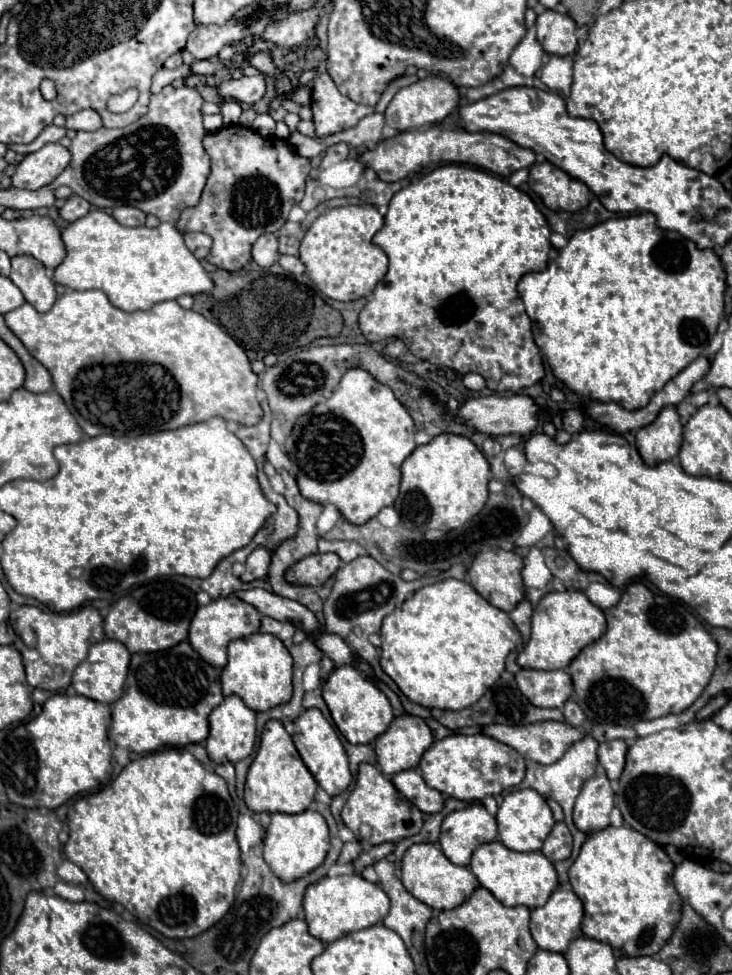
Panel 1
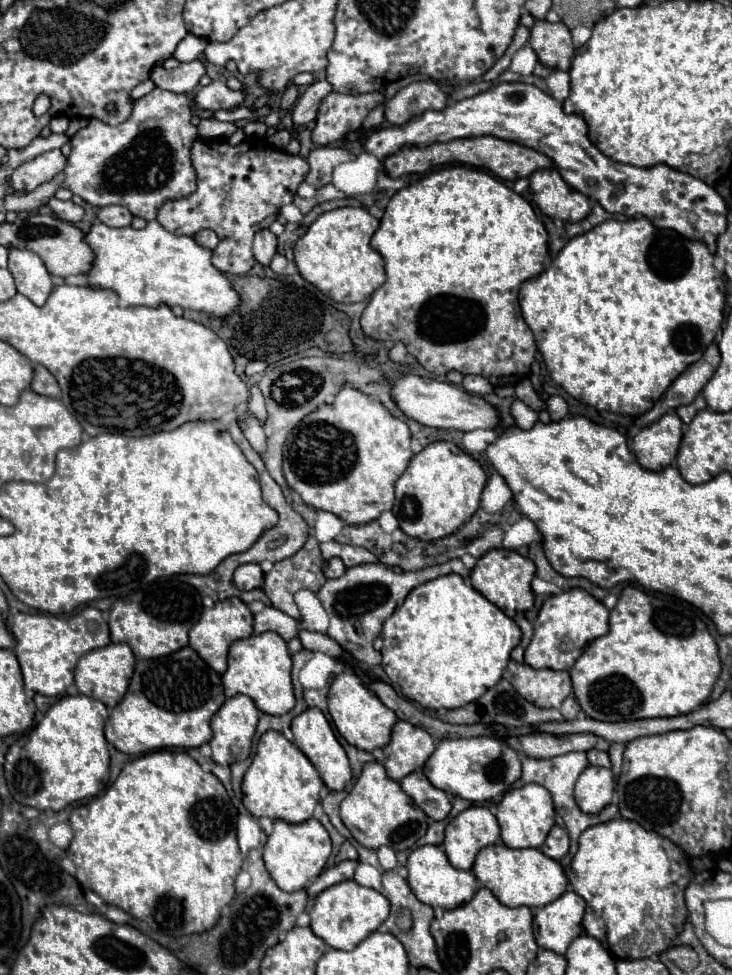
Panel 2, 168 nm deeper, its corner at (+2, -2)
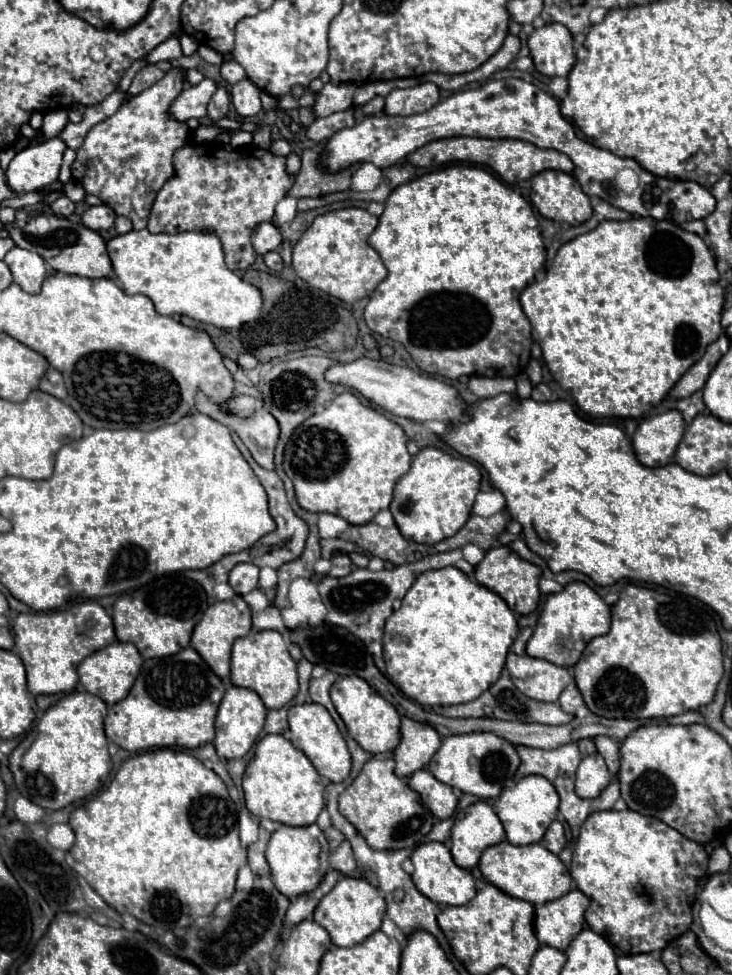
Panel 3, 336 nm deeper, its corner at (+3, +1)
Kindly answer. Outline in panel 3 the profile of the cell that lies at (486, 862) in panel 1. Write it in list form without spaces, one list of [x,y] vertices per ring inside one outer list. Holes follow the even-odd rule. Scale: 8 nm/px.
[[[501,841],[497,845],[491,845],[481,853],[479,869],[483,877],[499,887],[503,893],[529,901],[533,905],[541,905],[545,901],[553,901],[561,895],[565,895],[571,889],[571,875],[569,869],[561,863],[561,859],[553,853],[549,853],[543,845],[533,843],[525,847],[511,845],[509,841]]]

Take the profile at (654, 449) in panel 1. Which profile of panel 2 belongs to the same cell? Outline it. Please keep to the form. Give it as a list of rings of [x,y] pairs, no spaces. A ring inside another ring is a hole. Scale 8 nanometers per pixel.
[[[670,412],[670,414],[664,414],[658,422],[644,426],[632,439],[631,450],[646,470],[662,470],[676,460],[680,440],[682,440],[682,420],[674,412]]]

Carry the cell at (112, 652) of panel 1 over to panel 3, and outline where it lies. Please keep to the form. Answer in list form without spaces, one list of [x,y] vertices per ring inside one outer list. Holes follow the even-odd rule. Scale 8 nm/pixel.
[[[115,641],[99,651],[95,651],[93,655],[89,655],[79,667],[77,667],[77,673],[79,673],[79,683],[85,687],[85,691],[101,697],[107,705],[113,705],[117,701],[121,701],[123,697],[127,697],[129,689],[133,687],[133,681],[141,669],[141,655],[137,653],[137,647],[133,643],[121,643],[121,641]]]

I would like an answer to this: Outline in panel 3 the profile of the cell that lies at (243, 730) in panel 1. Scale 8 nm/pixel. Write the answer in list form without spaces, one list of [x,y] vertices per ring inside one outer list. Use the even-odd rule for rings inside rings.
[[[229,687],[223,695],[223,701],[219,705],[217,711],[217,719],[215,719],[215,751],[221,759],[239,759],[243,755],[247,755],[251,751],[251,747],[257,741],[259,731],[263,729],[265,723],[265,715],[267,709],[263,705],[263,701],[257,697],[257,693],[253,693],[251,689],[243,689],[243,687]]]

